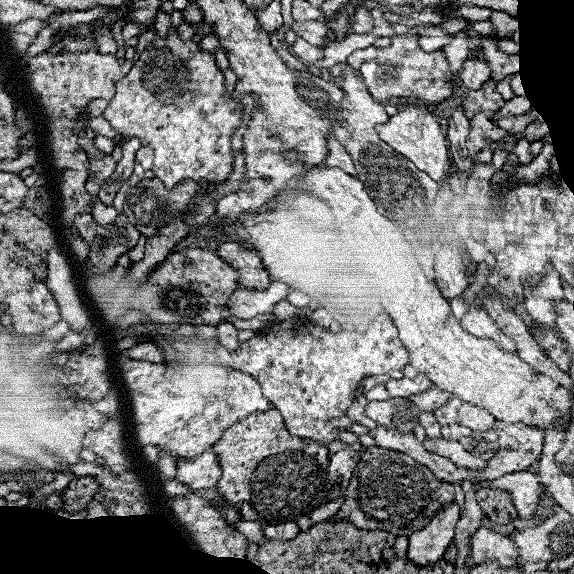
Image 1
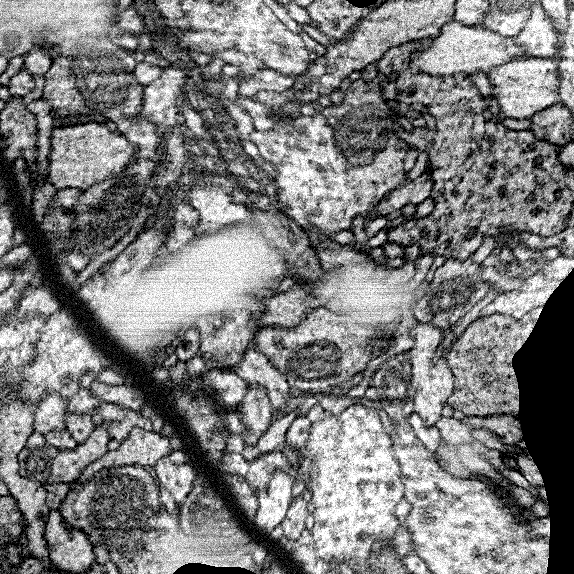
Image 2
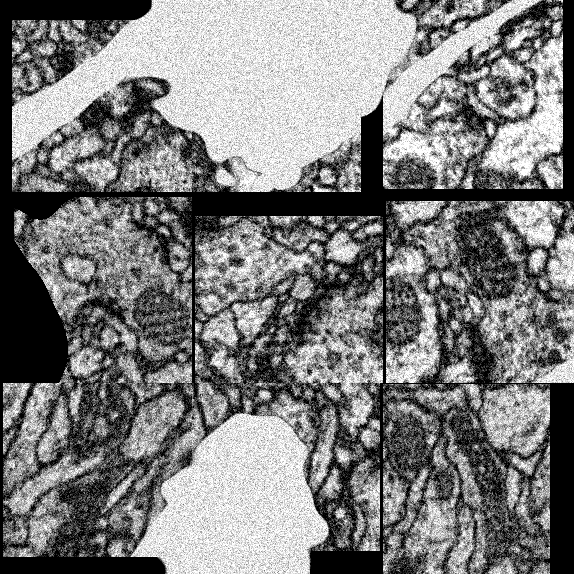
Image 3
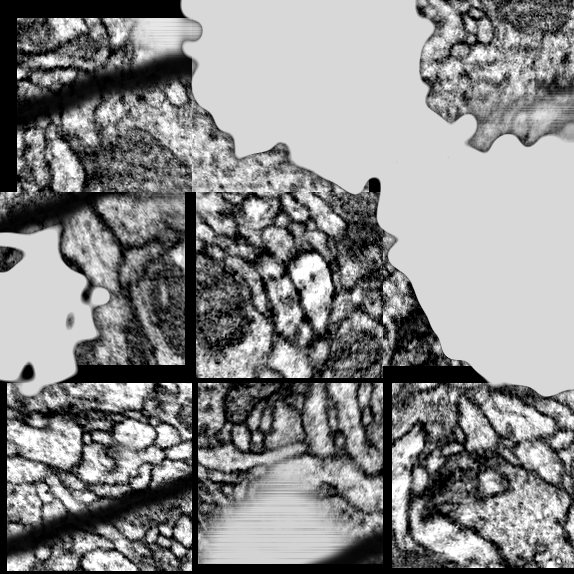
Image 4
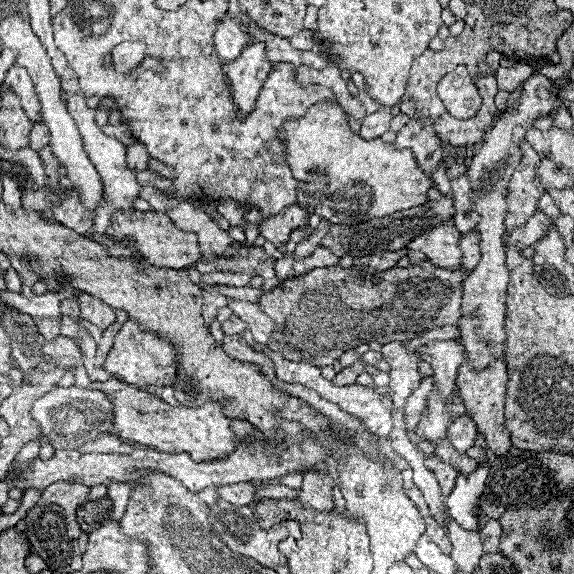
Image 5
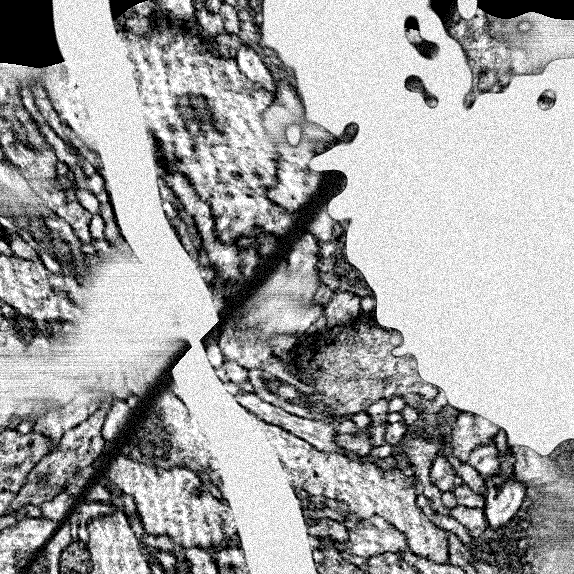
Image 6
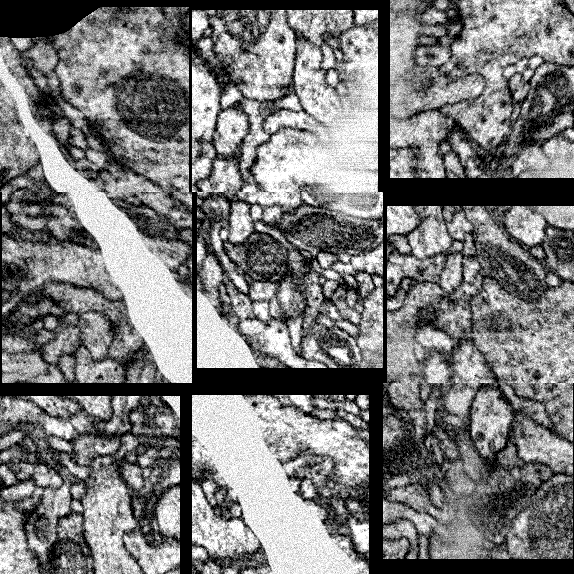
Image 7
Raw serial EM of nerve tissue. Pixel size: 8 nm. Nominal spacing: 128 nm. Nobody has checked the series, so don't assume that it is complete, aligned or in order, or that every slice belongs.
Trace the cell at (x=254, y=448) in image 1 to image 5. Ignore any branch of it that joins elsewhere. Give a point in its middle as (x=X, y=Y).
(x=332, y=556)

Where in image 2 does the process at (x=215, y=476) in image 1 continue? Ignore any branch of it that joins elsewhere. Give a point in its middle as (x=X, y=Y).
(x=273, y=502)

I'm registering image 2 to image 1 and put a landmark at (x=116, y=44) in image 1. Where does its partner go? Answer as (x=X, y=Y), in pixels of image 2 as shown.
(x=408, y=106)

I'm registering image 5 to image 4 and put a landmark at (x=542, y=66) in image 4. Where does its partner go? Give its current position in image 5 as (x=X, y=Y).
(x=511, y=48)

